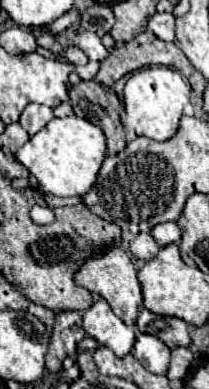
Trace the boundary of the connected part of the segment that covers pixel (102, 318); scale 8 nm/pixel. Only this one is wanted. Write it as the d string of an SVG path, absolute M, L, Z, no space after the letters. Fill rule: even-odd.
M102 297L84 313L84 331L100 345L110 347L118 357L128 355L136 341L134 329L116 317L108 301Z

